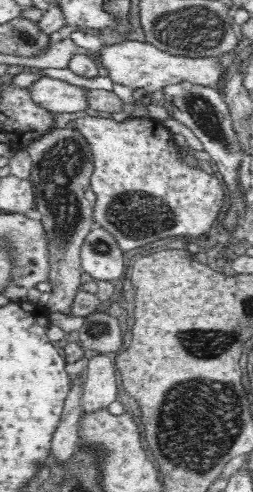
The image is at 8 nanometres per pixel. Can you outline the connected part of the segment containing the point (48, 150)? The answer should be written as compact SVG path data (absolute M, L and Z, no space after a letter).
M57 128L34 139L27 147L32 166L29 180L33 185L36 209L41 212L42 226L47 232L49 244L49 277L52 293L49 294L47 310L71 315L75 293L79 291L83 271L79 260L81 247L95 223L93 206L83 193L90 187L93 173L92 153L87 140L72 128Z

